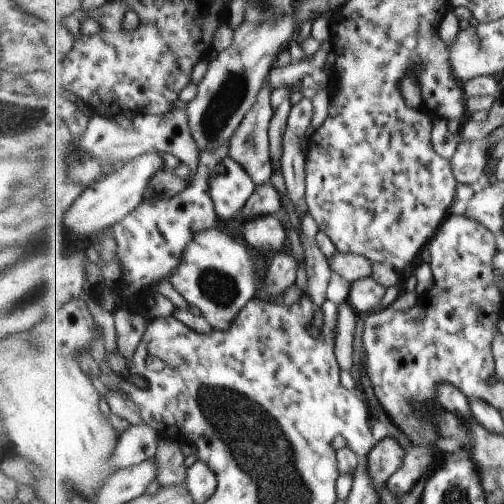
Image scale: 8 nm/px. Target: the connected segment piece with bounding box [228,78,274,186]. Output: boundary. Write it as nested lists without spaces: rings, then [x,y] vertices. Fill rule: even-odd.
[[[267,78],[263,88],[261,88],[259,96],[257,96],[256,104],[245,115],[244,121],[241,122],[236,133],[232,136],[232,140],[228,144],[231,158],[237,160],[237,162],[249,172],[257,186],[271,182],[271,176],[273,176],[274,161],[273,158],[271,158],[269,127],[271,126],[274,115],[274,108],[272,105],[272,91],[269,82],[271,82],[271,80]]]

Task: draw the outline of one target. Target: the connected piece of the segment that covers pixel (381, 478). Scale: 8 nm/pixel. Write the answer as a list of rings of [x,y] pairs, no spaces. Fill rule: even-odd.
[[[387,437],[373,447],[367,460],[371,478],[373,478],[373,486],[377,490],[383,490],[383,486],[388,484],[391,476],[403,466],[405,450],[395,438]]]

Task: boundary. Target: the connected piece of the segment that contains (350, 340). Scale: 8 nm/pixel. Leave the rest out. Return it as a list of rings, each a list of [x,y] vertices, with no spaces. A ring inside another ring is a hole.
[[[347,299],[339,303],[339,322],[337,324],[336,357],[340,367],[347,372],[353,370],[355,362],[355,328],[359,313]]]

